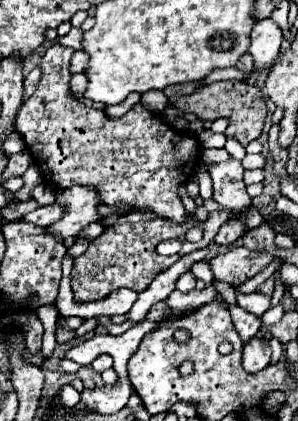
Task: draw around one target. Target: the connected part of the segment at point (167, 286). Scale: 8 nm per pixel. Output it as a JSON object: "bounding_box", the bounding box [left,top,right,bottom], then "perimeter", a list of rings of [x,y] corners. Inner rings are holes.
{"bounding_box":[128,249,208,323],"perimeter":[[[196,249],[188,255],[182,255],[170,269],[162,271],[162,275],[158,275],[150,287],[146,291],[142,291],[134,303],[134,307],[130,309],[128,313],[128,321],[134,321],[134,323],[140,323],[146,319],[146,313],[148,309],[158,303],[158,301],[166,301],[168,295],[174,291],[176,287],[176,281],[180,279],[180,275],[184,275],[186,271],[192,269],[194,263],[200,263],[200,261],[206,261],[208,257],[208,249]]]}

